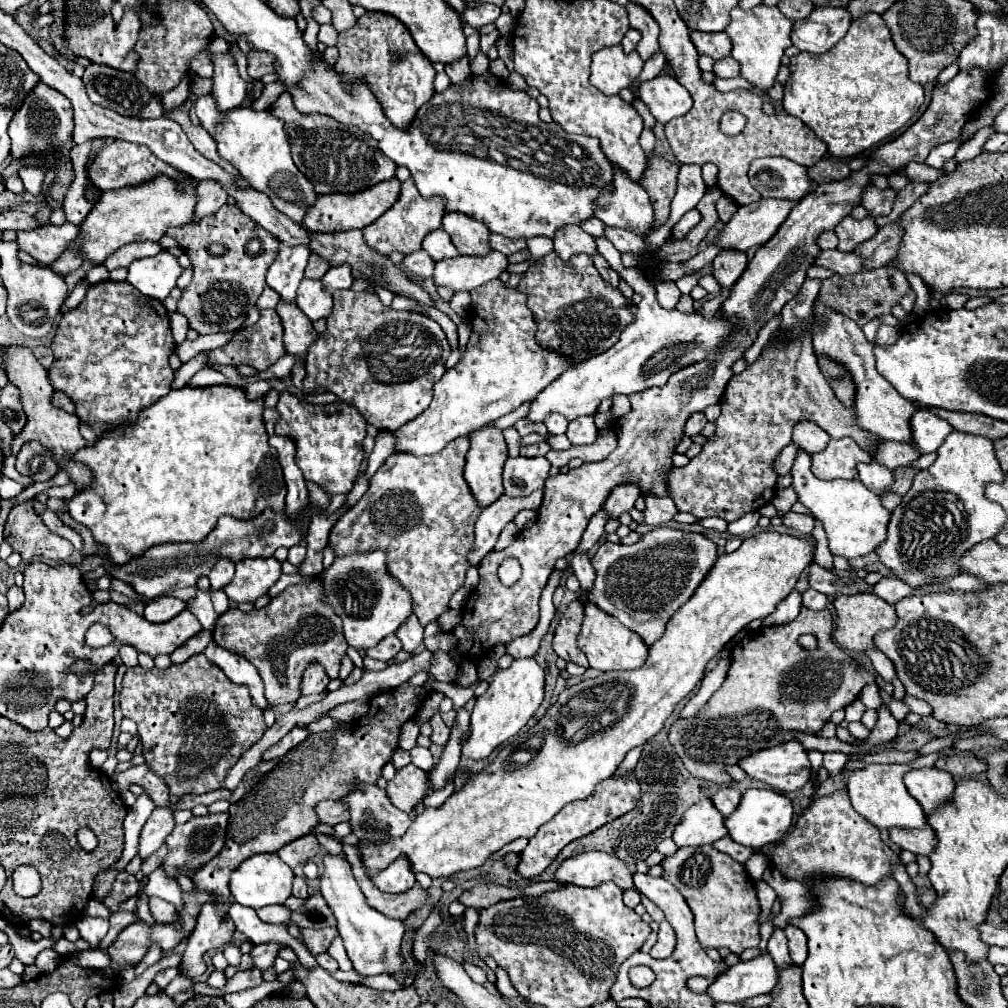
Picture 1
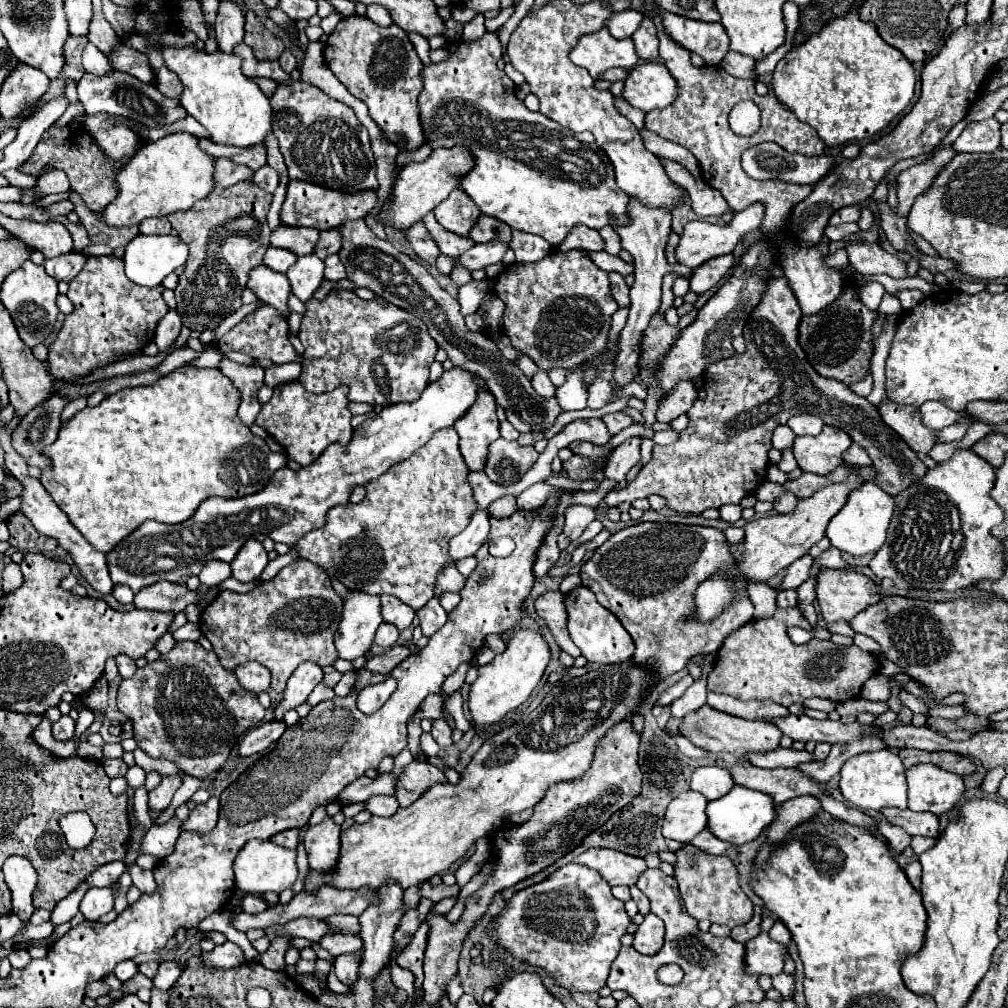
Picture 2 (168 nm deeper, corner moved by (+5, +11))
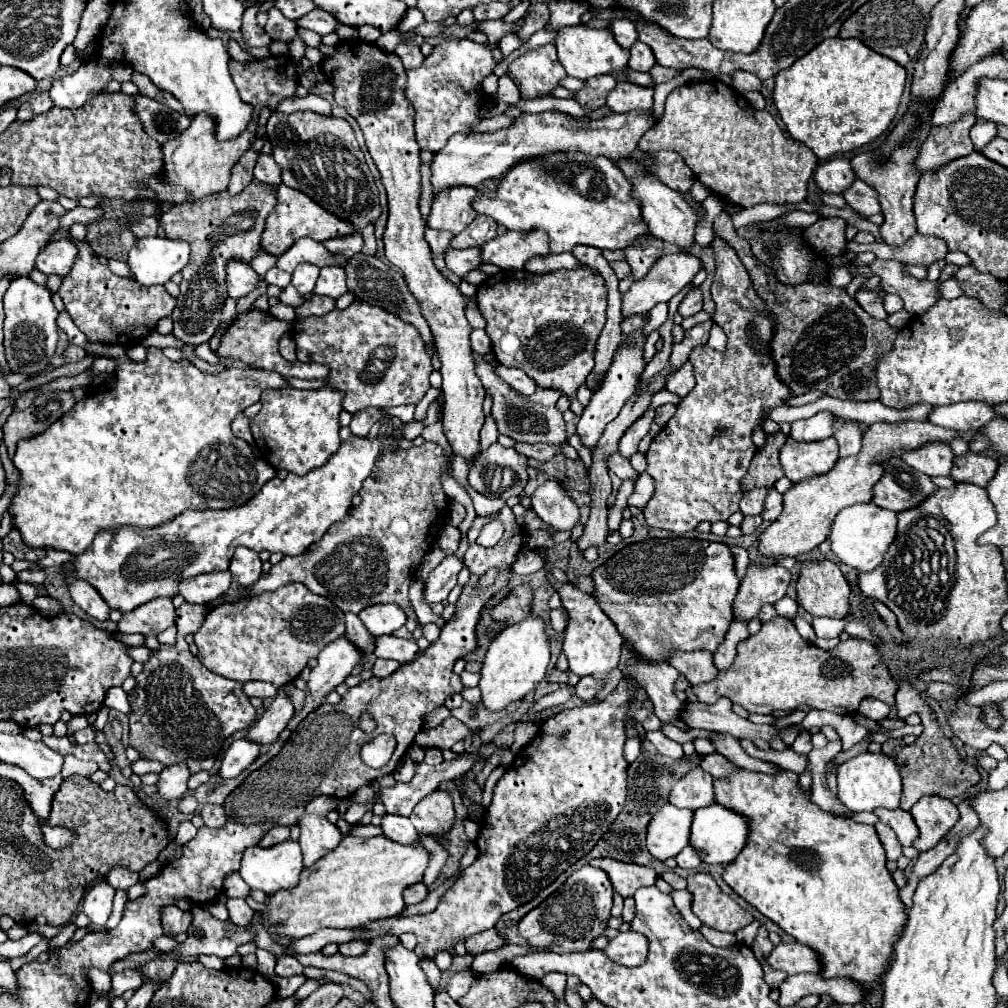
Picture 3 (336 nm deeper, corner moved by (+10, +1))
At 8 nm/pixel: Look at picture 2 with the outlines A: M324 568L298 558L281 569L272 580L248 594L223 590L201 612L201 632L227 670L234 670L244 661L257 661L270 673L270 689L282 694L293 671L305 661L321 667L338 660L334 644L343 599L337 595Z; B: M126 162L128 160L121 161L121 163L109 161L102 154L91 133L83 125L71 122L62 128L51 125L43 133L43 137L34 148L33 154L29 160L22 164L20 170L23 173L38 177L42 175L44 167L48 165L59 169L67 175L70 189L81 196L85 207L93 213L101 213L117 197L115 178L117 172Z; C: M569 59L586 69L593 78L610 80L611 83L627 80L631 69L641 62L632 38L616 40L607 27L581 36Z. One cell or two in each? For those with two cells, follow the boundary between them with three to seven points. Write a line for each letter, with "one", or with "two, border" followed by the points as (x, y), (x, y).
A: one
B: one
C: two, border (629, 71), (623, 67), (613, 67), (609, 68), (600, 78)

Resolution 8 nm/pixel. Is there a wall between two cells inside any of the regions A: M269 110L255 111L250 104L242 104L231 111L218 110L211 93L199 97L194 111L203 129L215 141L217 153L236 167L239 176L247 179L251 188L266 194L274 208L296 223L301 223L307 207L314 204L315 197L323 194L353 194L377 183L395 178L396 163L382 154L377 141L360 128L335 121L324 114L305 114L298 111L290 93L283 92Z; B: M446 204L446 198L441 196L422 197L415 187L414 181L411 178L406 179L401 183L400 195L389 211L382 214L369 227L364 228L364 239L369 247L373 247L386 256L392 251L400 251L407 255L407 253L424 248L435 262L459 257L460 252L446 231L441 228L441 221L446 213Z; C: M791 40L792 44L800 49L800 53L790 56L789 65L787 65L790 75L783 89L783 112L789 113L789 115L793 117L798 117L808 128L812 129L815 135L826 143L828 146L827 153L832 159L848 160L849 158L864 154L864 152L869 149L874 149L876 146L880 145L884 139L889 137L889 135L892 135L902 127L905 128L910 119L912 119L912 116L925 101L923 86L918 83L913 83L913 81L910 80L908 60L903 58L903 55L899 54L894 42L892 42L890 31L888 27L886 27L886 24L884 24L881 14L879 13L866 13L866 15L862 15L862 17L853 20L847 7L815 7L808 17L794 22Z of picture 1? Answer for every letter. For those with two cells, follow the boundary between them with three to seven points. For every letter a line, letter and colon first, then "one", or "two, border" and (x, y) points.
A: two, border (269, 109), (283, 122), (283, 132), (289, 142), (290, 155), (295, 166), (319, 194)
B: two, border (440, 228), (435, 228), (423, 239), (422, 247)
C: two, border (852, 19), (846, 32), (828, 50), (820, 54), (800, 52)

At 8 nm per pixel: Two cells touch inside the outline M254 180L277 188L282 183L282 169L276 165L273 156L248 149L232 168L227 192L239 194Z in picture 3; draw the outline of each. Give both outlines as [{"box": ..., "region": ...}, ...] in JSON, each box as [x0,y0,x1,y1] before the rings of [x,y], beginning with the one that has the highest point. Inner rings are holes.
[{"box":[227,149,261,195],"region":[[[248,149],[240,160],[232,168],[229,186],[227,192],[236,195],[242,192],[248,184],[253,183],[253,170],[257,163],[257,157],[261,152],[254,149]]]},{"box":[253,153,282,188],"region":[[[261,153],[260,157],[257,157],[253,179],[259,180],[259,183],[264,183],[269,187],[277,188],[282,183],[282,169],[276,165],[273,156]]]}]

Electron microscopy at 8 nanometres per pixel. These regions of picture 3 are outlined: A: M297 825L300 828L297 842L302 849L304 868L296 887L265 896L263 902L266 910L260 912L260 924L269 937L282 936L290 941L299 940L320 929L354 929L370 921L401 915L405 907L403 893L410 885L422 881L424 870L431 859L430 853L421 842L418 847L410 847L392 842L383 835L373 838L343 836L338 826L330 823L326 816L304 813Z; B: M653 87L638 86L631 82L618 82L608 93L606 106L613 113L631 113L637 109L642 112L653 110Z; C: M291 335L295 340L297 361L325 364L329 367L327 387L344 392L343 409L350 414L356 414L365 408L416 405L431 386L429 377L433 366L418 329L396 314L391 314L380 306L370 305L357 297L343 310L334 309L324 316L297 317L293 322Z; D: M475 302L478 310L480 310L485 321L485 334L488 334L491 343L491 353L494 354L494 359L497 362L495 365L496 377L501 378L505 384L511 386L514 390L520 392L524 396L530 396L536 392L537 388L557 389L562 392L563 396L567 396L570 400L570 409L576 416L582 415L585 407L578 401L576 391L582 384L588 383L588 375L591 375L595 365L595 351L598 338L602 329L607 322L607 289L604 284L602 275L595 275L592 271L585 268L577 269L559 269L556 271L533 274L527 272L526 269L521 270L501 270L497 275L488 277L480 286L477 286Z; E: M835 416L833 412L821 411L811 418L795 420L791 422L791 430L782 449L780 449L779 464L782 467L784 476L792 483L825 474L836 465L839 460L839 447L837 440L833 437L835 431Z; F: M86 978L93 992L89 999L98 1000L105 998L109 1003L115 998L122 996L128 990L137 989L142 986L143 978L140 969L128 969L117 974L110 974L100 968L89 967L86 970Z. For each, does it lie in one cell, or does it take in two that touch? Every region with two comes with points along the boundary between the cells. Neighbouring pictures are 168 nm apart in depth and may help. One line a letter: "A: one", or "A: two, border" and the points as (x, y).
A: two, border (343, 836), (330, 852), (314, 863), (304, 867)
B: one
C: one
D: two, border (497, 363), (499, 362), (508, 367), (518, 367), (538, 387)
E: two, border (789, 437), (791, 436), (802, 441), (832, 437)
F: two, border (111, 976), (110, 984), (106, 990), (101, 992), (93, 991)

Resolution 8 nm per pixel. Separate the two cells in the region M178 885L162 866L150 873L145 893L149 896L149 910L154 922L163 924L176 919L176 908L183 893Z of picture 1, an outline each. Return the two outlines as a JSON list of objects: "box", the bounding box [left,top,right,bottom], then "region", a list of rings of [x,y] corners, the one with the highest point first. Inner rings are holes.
[{"box":[145,866,183,908],"region":[[[161,866],[150,873],[145,893],[147,896],[155,895],[159,899],[165,899],[165,901],[172,903],[175,908],[178,908],[183,893],[178,885],[175,878],[170,877],[169,872]]]},{"box":[149,896,176,923],"region":[[[149,896],[149,910],[156,923],[170,923],[176,919],[174,905],[165,899],[159,899],[158,896]]]}]

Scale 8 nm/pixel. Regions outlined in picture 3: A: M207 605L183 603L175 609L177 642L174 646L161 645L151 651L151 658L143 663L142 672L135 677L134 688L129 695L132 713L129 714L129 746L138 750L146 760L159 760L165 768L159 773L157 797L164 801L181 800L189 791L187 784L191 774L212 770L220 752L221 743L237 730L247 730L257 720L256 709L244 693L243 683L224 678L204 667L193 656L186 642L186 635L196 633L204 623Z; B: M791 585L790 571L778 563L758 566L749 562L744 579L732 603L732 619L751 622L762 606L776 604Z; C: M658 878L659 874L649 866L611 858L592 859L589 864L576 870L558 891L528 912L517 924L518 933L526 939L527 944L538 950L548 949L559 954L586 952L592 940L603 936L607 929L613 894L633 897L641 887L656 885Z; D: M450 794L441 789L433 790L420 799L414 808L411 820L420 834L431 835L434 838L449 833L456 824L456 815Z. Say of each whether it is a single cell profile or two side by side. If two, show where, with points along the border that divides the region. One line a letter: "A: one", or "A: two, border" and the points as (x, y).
A: two, border (166, 767), (177, 762), (183, 762), (191, 773)
B: one
C: two, border (589, 864), (599, 867), (607, 875), (615, 892)
D: one

